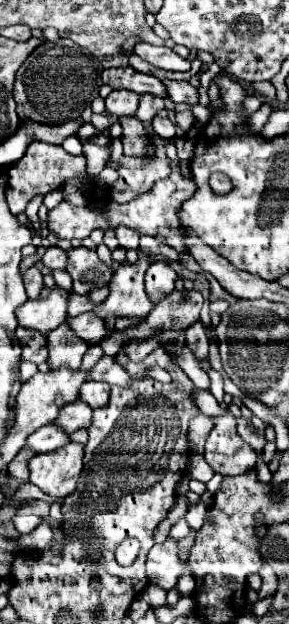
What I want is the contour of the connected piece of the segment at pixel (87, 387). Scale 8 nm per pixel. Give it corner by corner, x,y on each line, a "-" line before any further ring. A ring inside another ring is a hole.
93,380
83,382
79,400
83,400
85,404
89,404
91,408
105,406
107,400
109,400
109,384
105,384
105,382
93,382

